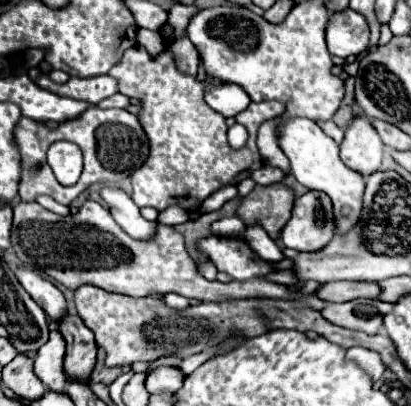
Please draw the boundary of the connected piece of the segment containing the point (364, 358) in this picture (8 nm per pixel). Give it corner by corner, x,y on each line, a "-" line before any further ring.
353,346
353,348
347,348
347,356
349,360
357,362
357,366
361,366
371,378
373,382
377,382
385,370
385,364
381,362
381,356
369,348
361,348
361,346

